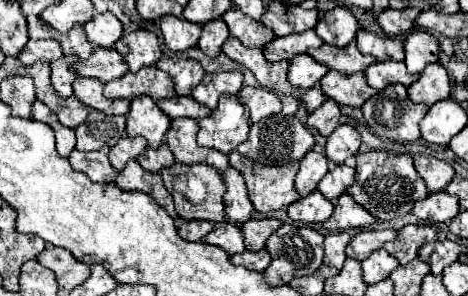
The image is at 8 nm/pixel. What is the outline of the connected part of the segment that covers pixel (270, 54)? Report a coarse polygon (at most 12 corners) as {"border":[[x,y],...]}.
{"border":[[315,30],[273,38],[263,46],[269,62],[291,60],[321,46]]}

